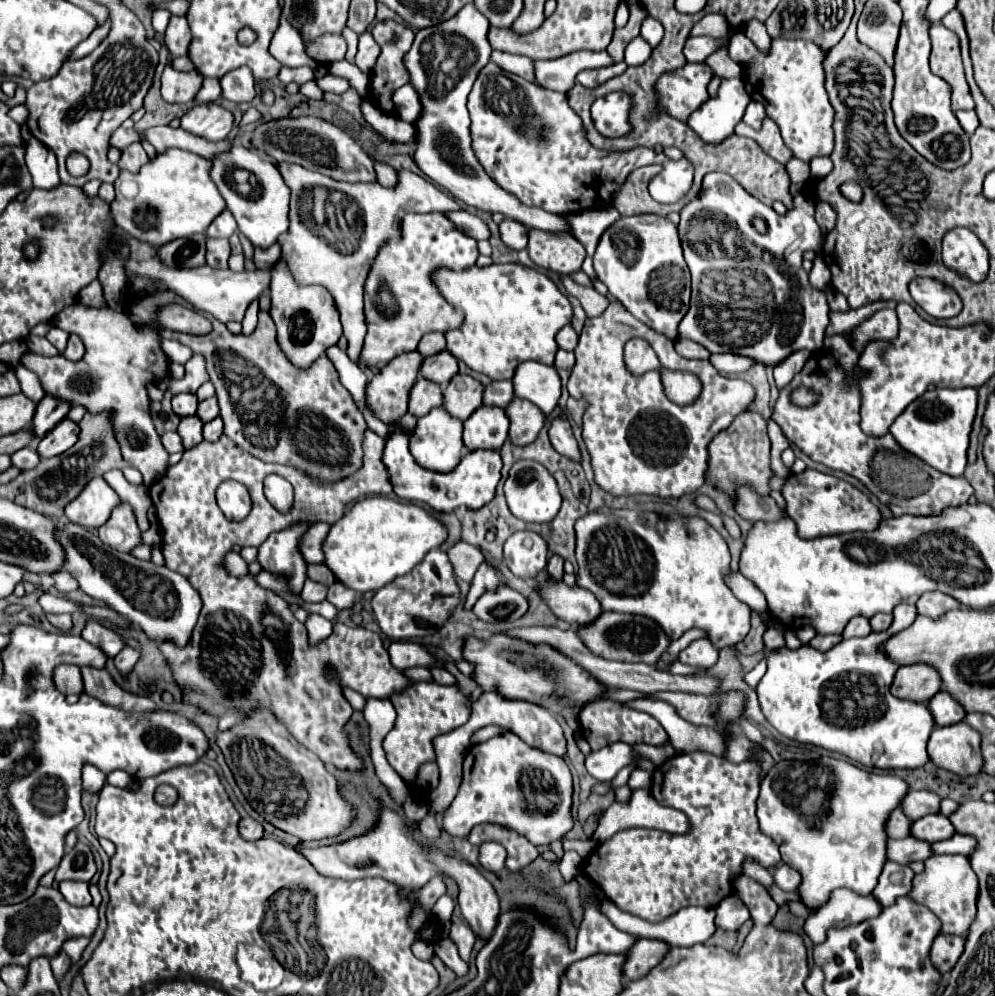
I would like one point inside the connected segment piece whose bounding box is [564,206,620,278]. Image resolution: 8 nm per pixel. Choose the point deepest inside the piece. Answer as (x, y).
(586, 226)

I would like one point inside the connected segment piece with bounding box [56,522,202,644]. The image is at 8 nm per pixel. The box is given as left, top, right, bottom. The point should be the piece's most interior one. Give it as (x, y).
(163, 603)

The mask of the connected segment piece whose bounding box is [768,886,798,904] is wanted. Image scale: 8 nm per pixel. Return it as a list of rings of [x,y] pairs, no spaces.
[[[770,886],[768,892],[770,892],[770,896],[772,896],[778,904],[786,904],[788,900],[798,900],[798,894],[796,894],[796,892],[784,892],[784,890],[776,888],[776,886]]]

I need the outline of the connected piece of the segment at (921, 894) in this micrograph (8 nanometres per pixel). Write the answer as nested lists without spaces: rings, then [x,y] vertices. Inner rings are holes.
[[[932,856],[926,860],[926,870],[916,874],[914,888],[910,892],[914,902],[926,904],[942,920],[942,932],[958,932],[958,936],[968,932],[976,916],[976,896],[978,878],[966,856]]]

